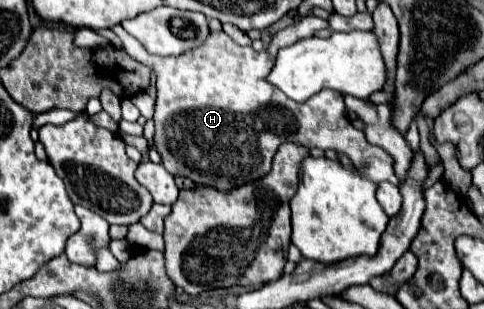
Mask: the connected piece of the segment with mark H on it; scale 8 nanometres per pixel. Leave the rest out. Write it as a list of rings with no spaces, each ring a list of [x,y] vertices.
[[[114,25],[112,31],[120,37],[128,55],[152,67],[156,73],[158,97],[156,97],[156,111],[154,111],[154,123],[156,123],[154,147],[162,157],[162,165],[174,177],[176,175],[194,177],[196,183],[210,185],[218,191],[232,191],[240,185],[254,183],[264,175],[268,175],[268,171],[272,169],[272,157],[276,149],[282,143],[290,141],[308,149],[318,147],[322,151],[326,149],[340,151],[348,155],[350,161],[358,169],[362,169],[364,175],[374,183],[382,183],[382,181],[388,181],[392,185],[400,183],[400,179],[394,173],[394,159],[384,149],[370,145],[364,139],[364,133],[354,129],[350,121],[344,117],[344,99],[340,93],[332,89],[324,89],[312,95],[308,101],[296,103],[266,81],[268,73],[274,67],[274,57],[268,53],[268,49],[254,51],[252,47],[240,47],[232,43],[228,35],[218,31],[218,33],[210,33],[208,39],[192,51],[186,51],[176,57],[158,57],[144,51],[144,47],[140,47],[140,43],[136,43],[136,39],[132,39],[122,29],[122,25]]]

